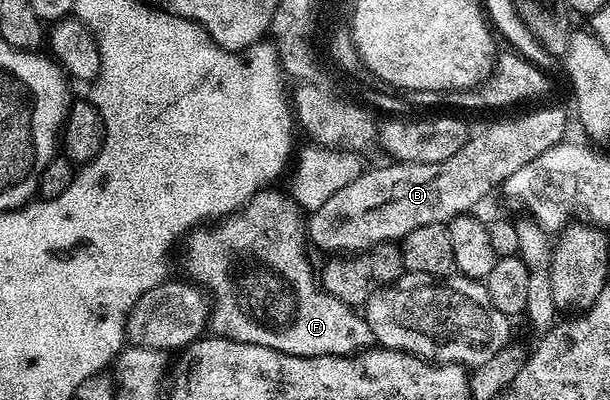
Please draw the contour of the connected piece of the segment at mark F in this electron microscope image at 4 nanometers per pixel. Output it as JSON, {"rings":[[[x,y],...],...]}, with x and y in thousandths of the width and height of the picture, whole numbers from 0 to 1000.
{"rings":[[[433,473],[420,480],[416,490],[400,508],[389,528],[377,538],[367,538],[357,553],[344,563],[326,563],[308,578],[303,588],[307,620],[300,628],[300,658],[307,665],[305,695],[315,710],[325,713],[334,730],[343,733],[343,828],[348,840],[361,848],[380,848],[408,863],[434,863],[441,873],[454,873],[469,888],[492,888],[493,893],[520,893],[521,888],[585,888],[600,878],[615,858],[611,823],[605,823],[600,795],[584,770],[575,768],[566,753],[552,753],[552,743],[536,735],[526,715],[520,668],[510,660],[503,640],[507,608],[500,595],[500,538],[489,508],[477,495],[475,485],[451,473]]]}

